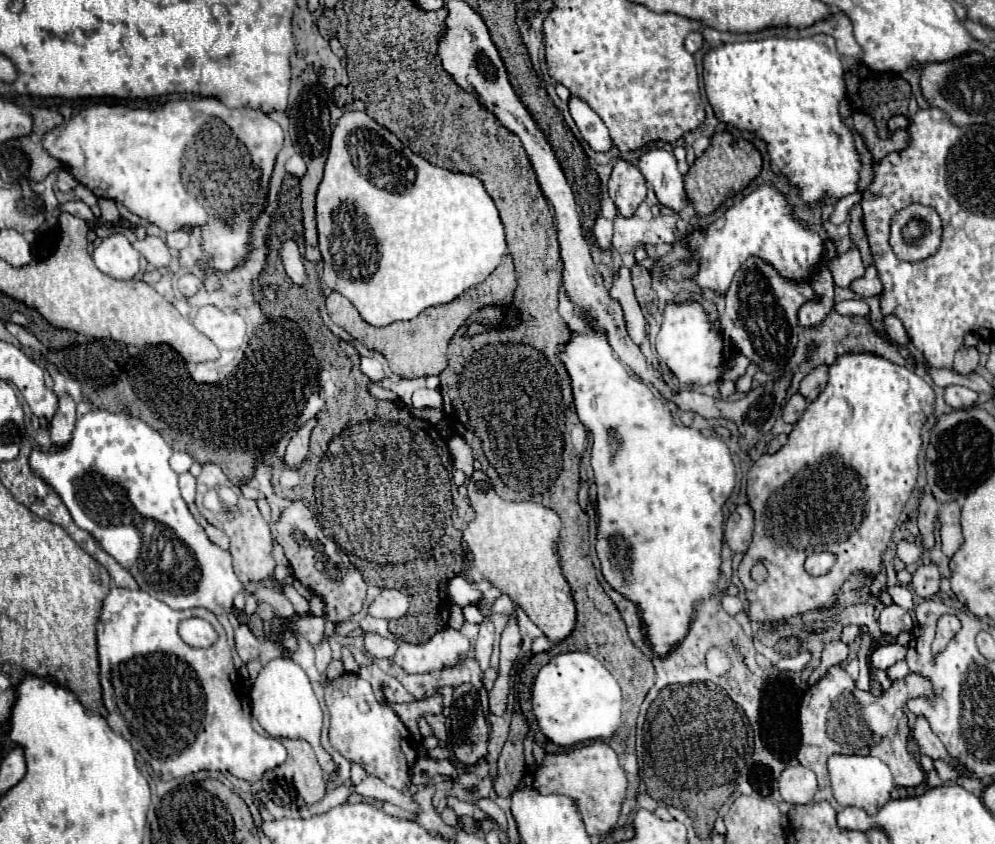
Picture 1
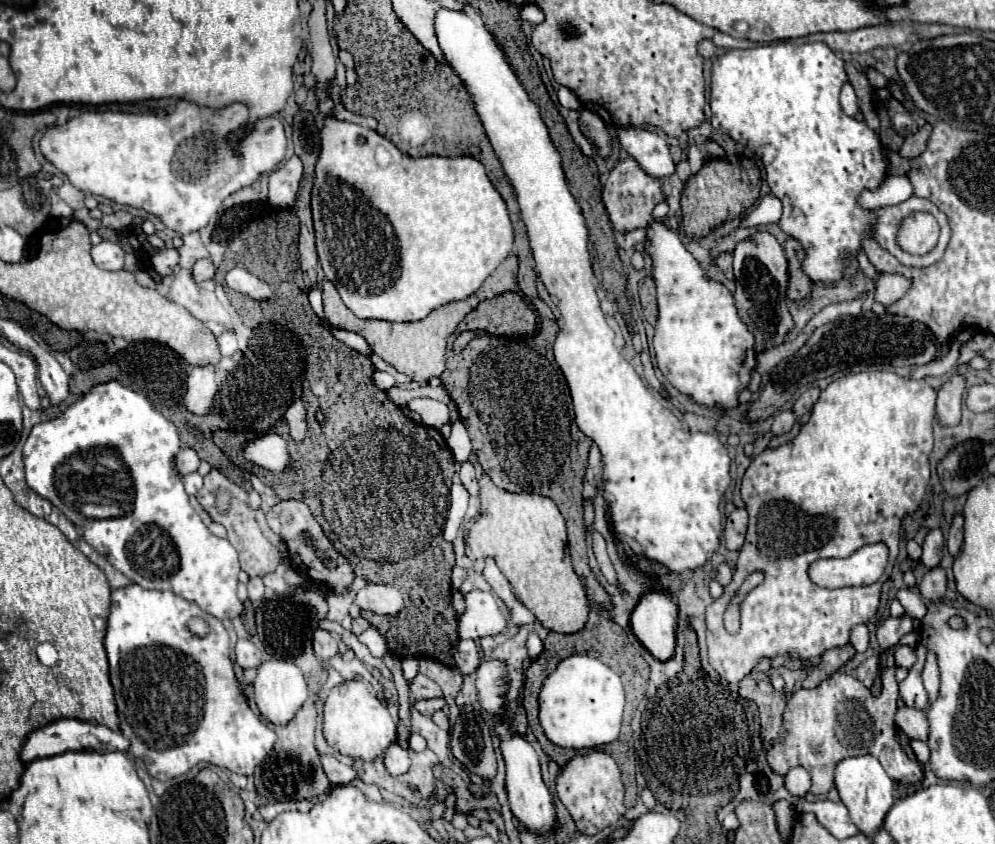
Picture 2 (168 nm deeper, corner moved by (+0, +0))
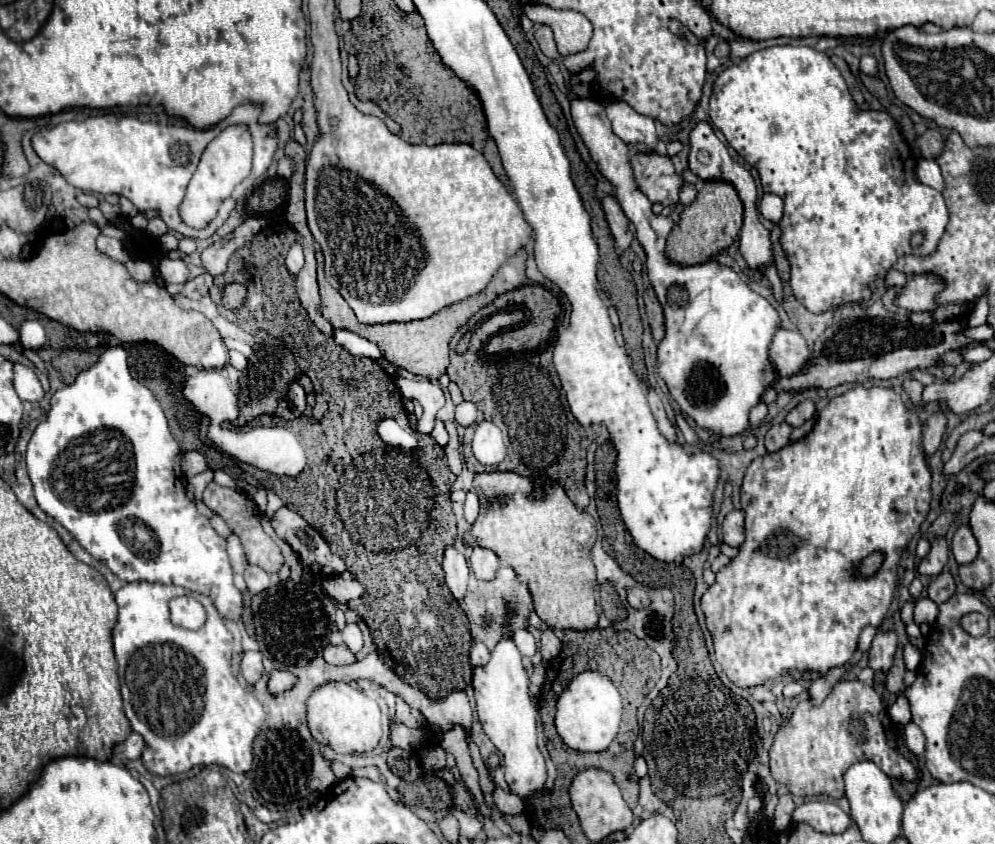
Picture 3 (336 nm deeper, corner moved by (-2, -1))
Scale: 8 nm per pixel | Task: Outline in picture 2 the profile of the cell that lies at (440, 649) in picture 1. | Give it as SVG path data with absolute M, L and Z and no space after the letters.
M459 639L453 647L451 647L451 655L455 659L455 667L463 673L469 675L479 667L479 655L477 655L477 645L475 641L465 641Z

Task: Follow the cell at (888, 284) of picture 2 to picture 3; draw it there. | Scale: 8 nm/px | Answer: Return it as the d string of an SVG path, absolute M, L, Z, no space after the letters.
M915 274L903 288L897 304L911 312L929 312L937 308L937 294L943 290L945 282L935 274Z

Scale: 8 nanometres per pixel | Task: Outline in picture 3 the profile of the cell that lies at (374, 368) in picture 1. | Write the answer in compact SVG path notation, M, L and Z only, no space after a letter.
M397 378L395 384L399 386L403 398L409 400L419 400L423 406L423 418L419 420L417 430L421 434L431 434L433 430L433 422L437 412L443 408L445 404L445 392L441 390L441 386L437 382L431 382L427 378L421 380L407 380L407 378Z

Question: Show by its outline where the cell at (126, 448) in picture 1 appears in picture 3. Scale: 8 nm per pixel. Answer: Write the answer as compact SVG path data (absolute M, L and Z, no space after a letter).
M115 346L105 349L91 368L77 374L73 384L63 386L61 390L57 390L51 396L51 410L47 412L47 418L43 422L39 422L39 426L35 428L35 432L27 444L27 472L33 482L39 508L47 516L57 520L65 530L69 530L69 534L81 544L81 548L85 548L89 554L93 554L93 558L97 558L101 564L107 564L107 568L123 582L157 582L157 584L185 586L191 592L199 592L199 594L213 598L213 602L223 618L241 620L243 600L241 600L241 592L233 586L233 570L229 564L229 556L225 552L225 540L211 528L209 518L205 518L197 512L195 502L185 496L185 484L183 484L183 472L181 472L181 450L169 432L167 418L165 418L159 402L155 400L155 396L151 394L149 388L145 388L137 378L131 376L125 348Z

